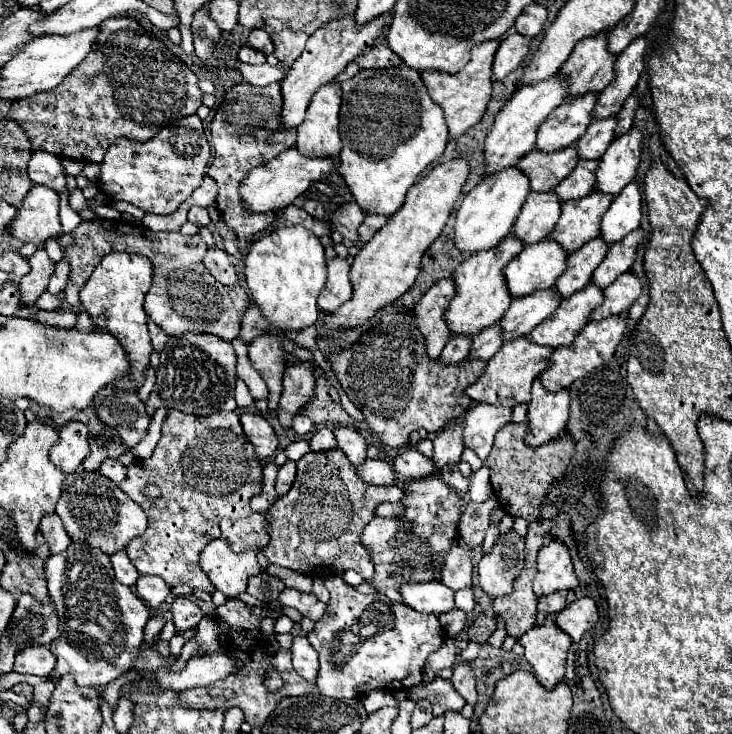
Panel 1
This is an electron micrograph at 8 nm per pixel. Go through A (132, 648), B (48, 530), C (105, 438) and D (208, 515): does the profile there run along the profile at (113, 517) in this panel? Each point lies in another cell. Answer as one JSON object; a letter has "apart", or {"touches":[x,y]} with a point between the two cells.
{"A":{"touches":[91,548]},"B":{"touches":[63,526]},"C":{"touches":[88,470]},"D":{"touches":[140,508]}}

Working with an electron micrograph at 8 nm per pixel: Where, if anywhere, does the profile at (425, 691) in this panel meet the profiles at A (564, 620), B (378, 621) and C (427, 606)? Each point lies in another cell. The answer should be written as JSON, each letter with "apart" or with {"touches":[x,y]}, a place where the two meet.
{"A":"apart","B":{"touches":[414,687]},"C":"apart"}

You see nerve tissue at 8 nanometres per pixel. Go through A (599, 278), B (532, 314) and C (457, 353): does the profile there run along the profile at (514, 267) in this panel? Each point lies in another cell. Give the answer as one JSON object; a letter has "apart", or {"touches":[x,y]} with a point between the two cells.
{"A":"apart","B":{"touches":[533,292]},"C":"apart"}

